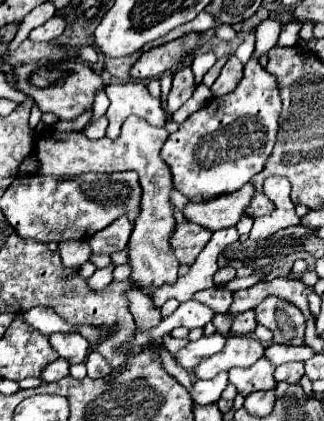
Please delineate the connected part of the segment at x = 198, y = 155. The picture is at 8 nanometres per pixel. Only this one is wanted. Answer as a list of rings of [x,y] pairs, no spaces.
[[[252,57],[244,65],[242,83],[224,97],[214,97],[210,105],[192,113],[176,133],[172,133],[164,147],[162,159],[172,171],[172,181],[190,201],[206,201],[246,185],[262,171],[278,131],[280,95],[276,79],[266,73]]]

